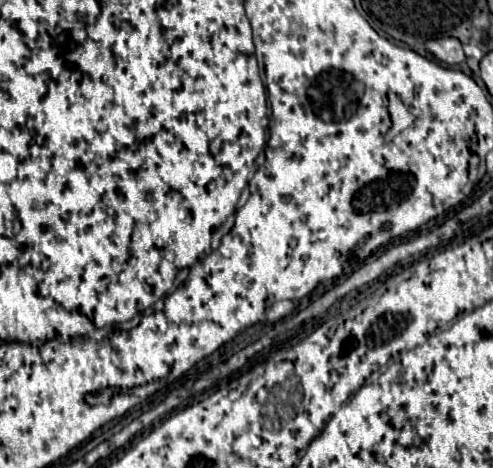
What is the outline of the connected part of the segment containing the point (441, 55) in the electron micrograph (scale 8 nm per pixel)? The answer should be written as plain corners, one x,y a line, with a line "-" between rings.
441,37
441,39
431,39
427,41
427,49
439,59
449,65
461,65
467,57
463,53
463,45
455,37

